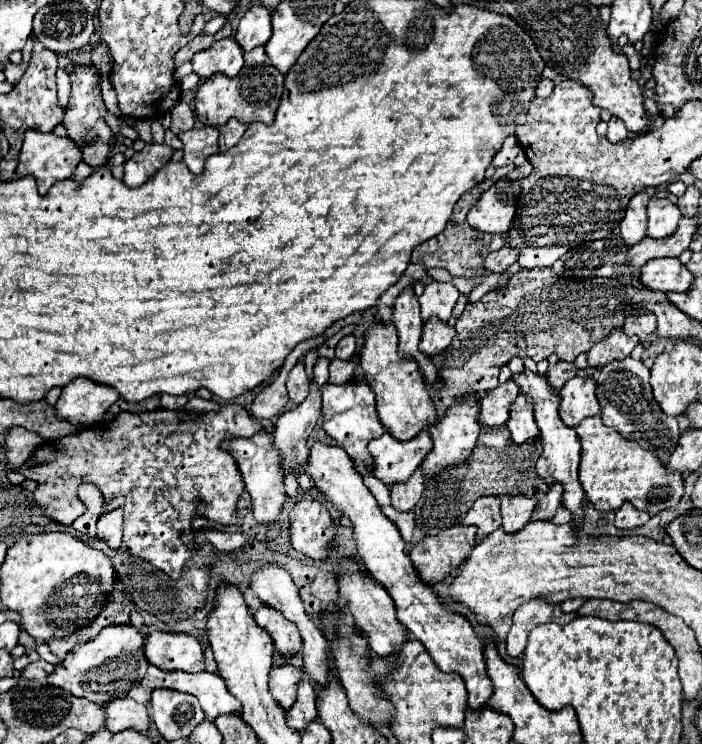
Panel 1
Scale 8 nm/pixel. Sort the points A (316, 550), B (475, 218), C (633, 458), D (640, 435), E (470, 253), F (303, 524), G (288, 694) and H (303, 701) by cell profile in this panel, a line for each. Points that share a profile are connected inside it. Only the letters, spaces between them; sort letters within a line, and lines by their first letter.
A F
B
C
D
E
G
H

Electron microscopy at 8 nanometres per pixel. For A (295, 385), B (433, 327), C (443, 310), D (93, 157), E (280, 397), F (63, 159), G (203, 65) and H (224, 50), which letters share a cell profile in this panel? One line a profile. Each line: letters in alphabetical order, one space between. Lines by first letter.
A
B
C
D
E
F
G H

